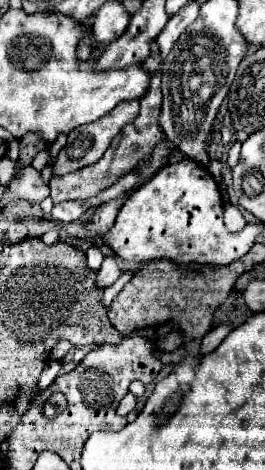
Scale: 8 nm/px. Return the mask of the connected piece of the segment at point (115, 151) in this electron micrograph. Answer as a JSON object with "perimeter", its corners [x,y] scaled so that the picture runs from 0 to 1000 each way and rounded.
{"perimeter":[[[585,151],[570,155],[570,177],[555,198],[540,202],[532,215],[532,236],[517,245],[517,253],[487,266],[472,266],[457,274],[457,283],[426,296],[426,304],[411,309],[411,317],[396,321],[396,330],[336,351],[313,355],[268,372],[238,372],[238,377],[192,377],[185,398],[192,398],[192,423],[200,432],[238,432],[238,428],[336,428],[351,419],[366,419],[381,406],[396,406],[404,398],[419,398],[426,389],[442,389],[457,381],[457,372],[479,372],[487,364],[502,364],[525,347],[555,343],[585,317],[585,309],[623,300],[623,283],[600,270],[600,253],[608,253],[608,219],[615,219],[615,202],[608,202],[608,164],[615,151]]]}

